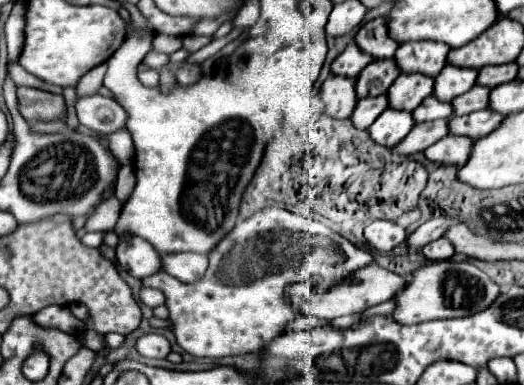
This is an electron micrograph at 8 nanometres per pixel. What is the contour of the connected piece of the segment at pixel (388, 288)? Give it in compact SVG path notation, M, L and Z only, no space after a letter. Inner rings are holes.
M373 263L369 267L363 267L363 269L355 271L341 285L333 287L329 293L323 293L321 295L321 293L311 291L311 285L309 283L295 283L295 285L289 285L287 287L285 297L303 315L319 317L319 319L337 319L341 315L351 315L351 313L357 313L357 311L365 311L365 309L369 309L369 307L373 307L377 303L395 299L395 293L399 293L399 289L403 289L403 285L407 285L407 281L401 275L397 275L393 271L387 271L381 265Z

